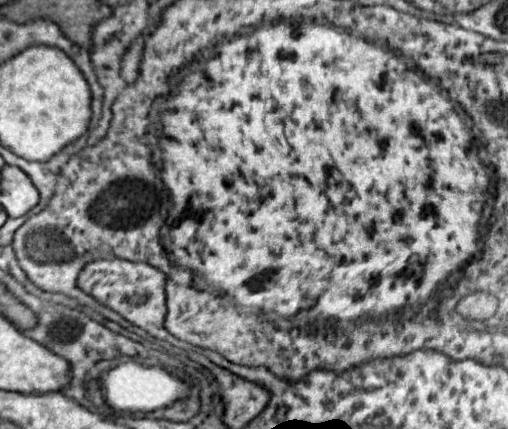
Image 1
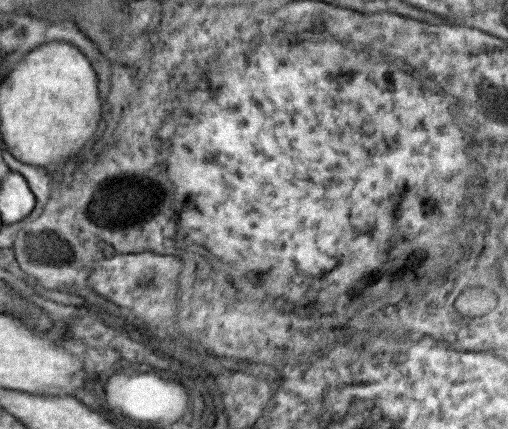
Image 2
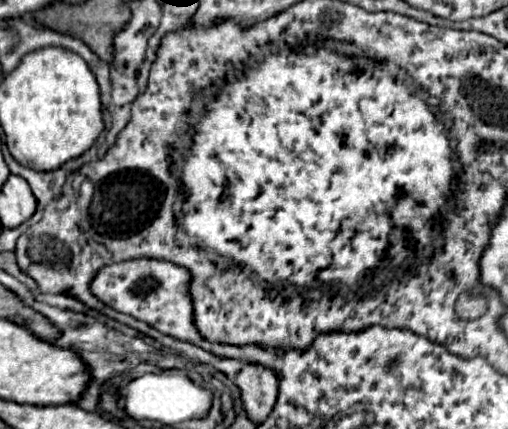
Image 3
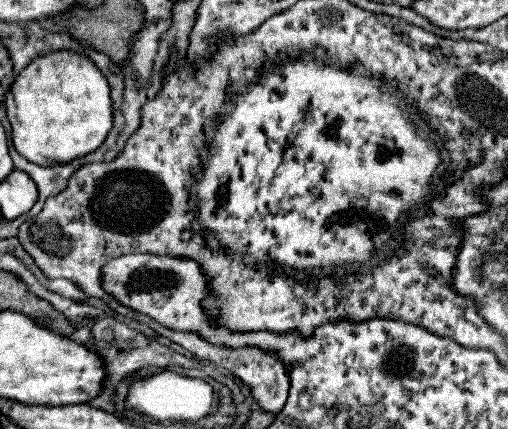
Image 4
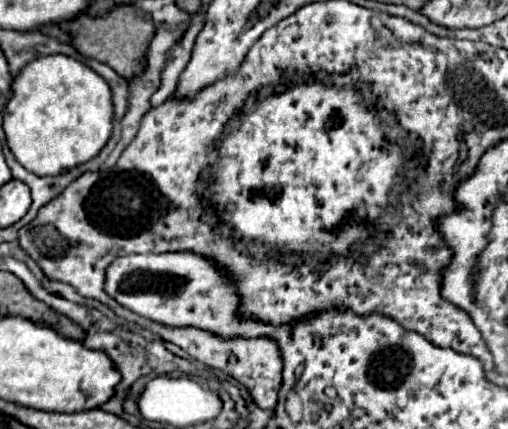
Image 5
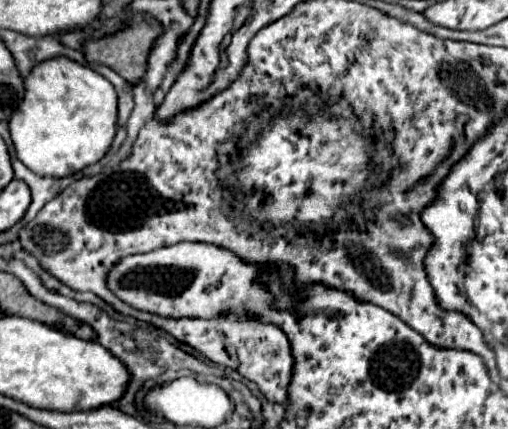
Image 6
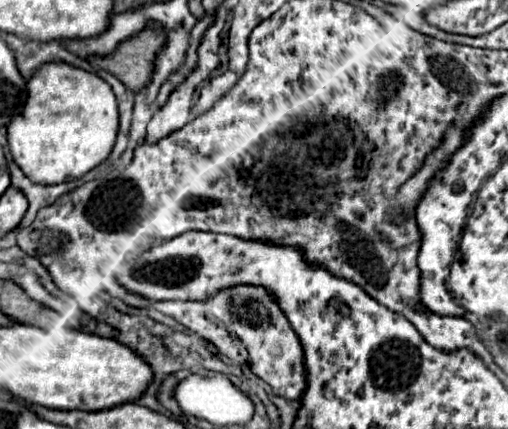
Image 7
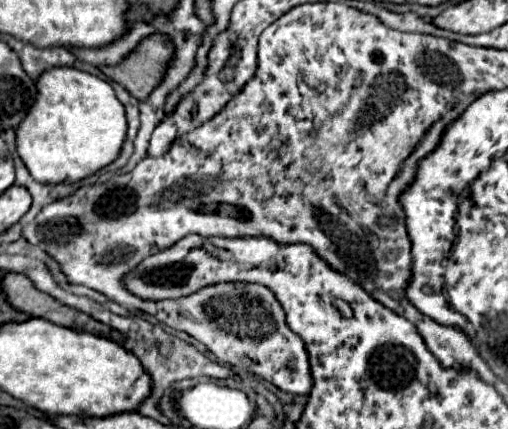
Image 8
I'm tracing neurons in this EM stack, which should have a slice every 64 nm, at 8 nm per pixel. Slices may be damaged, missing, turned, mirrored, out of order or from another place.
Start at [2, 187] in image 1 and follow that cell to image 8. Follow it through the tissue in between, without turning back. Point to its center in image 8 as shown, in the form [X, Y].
[0, 214]

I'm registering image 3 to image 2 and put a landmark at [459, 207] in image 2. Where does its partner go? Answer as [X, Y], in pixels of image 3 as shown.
[460, 209]

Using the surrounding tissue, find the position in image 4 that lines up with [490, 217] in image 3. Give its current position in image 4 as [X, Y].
[483, 224]

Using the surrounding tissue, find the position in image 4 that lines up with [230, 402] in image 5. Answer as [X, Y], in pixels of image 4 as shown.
[240, 400]

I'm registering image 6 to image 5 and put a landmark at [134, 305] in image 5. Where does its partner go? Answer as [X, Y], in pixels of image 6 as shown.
[135, 303]

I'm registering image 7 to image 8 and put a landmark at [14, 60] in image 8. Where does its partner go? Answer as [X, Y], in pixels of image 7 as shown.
[12, 60]

